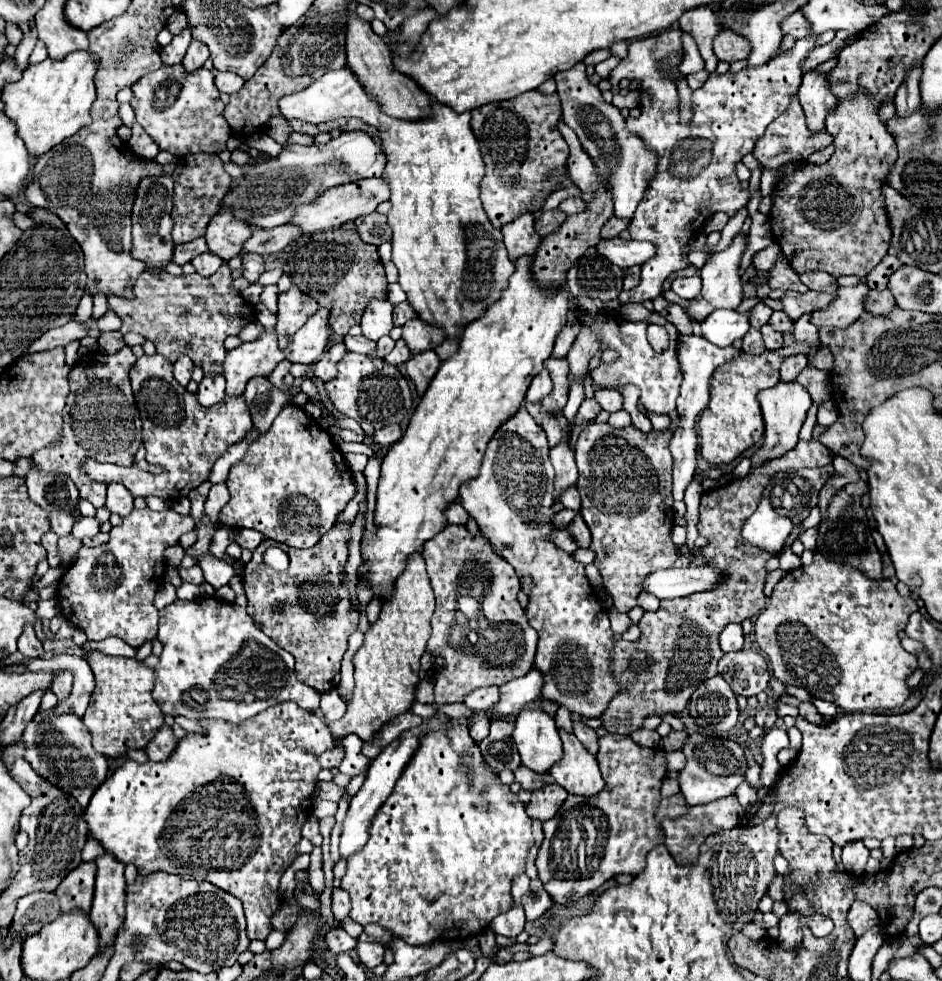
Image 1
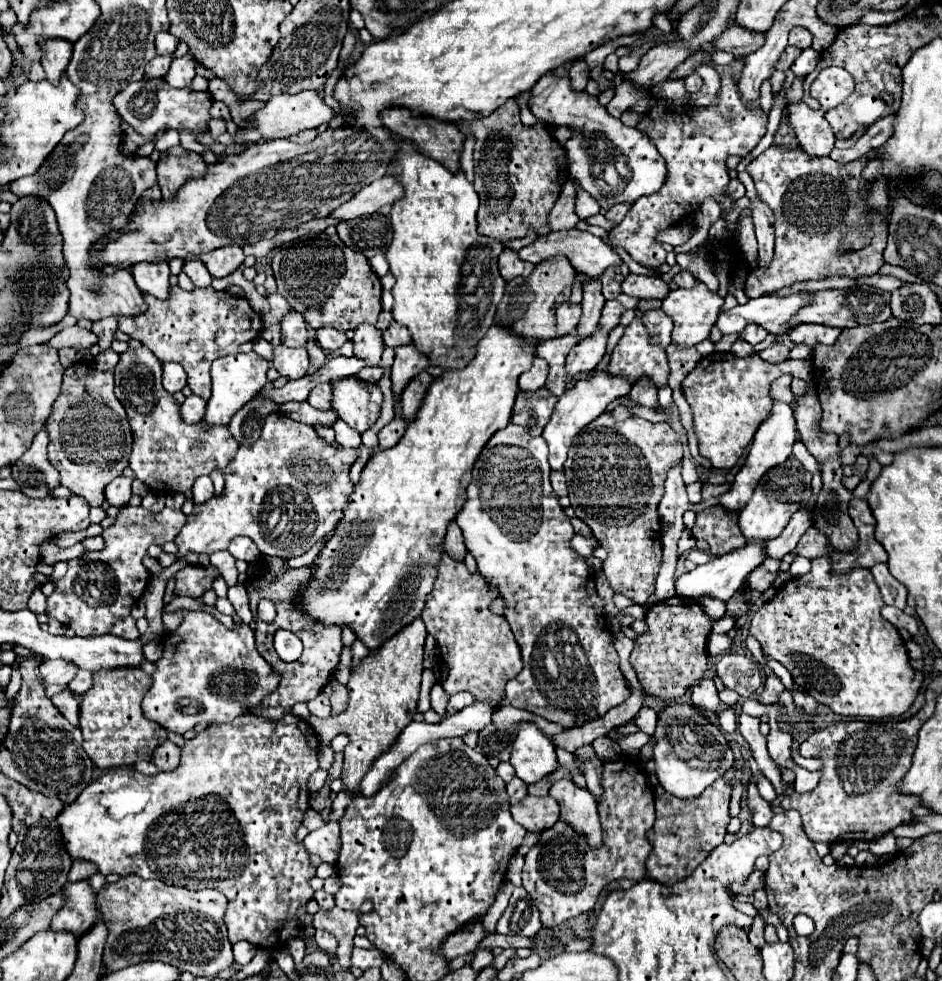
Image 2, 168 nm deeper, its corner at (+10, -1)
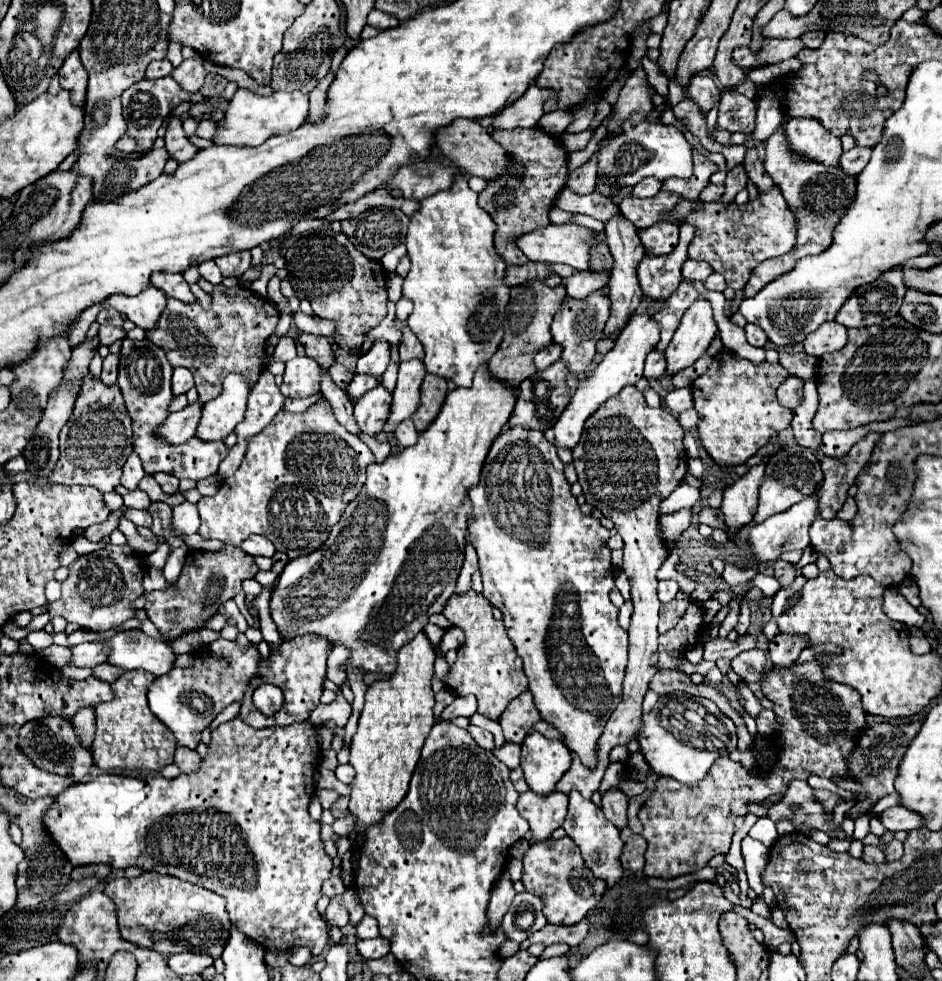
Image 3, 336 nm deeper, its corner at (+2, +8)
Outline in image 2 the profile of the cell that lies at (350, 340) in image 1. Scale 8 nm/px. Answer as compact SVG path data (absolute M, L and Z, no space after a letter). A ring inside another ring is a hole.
M320 327L318 329L318 345L324 351L336 351L346 343L346 335L342 331L336 331L332 327Z

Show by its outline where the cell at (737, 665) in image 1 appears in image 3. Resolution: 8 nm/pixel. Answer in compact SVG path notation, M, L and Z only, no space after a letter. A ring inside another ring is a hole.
M758 648L746 650L736 658L732 658L732 670L746 684L758 684L764 678L764 668L766 668L766 654Z

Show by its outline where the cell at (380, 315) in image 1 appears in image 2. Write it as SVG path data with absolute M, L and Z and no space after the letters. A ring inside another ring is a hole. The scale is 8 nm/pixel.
M360 325L354 331L354 355L364 361L366 367L374 367L382 357L382 339L380 331L374 325Z

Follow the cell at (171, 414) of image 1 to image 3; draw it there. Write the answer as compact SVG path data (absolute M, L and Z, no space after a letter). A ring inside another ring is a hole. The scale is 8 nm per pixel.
M122 340L120 352L120 370L118 370L118 386L126 400L128 412L134 422L134 452L140 456L146 474L164 472L176 478L190 478L194 482L214 476L218 472L218 464L226 458L228 446L220 442L204 442L198 436L192 436L184 444L170 444L156 434L158 426L168 418L168 406L174 400L170 390L172 366L162 348L154 346L150 340Z

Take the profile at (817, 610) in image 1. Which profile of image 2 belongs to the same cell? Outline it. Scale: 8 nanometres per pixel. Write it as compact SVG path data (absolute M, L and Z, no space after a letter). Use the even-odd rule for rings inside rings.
M822 557L822 559L812 559L812 571L810 571L810 573L788 581L782 589L778 589L778 593L776 593L776 597L774 597L772 601L762 603L762 605L754 611L752 621L750 621L750 635L754 635L754 637L760 641L762 649L768 653L768 657L780 661L780 663L792 673L792 679L794 679L796 683L804 685L804 687L808 689L808 693L810 693L818 703L830 707L834 713L846 715L846 717L872 717L872 719L900 717L902 713L906 713L906 711L912 707L912 703L914 703L914 699L916 699L916 695L918 695L918 691L920 691L920 687L922 687L924 673L912 669L910 657L908 657L908 651L906 651L906 645L904 645L904 641L902 641L898 629L896 629L894 625L890 625L888 621L882 619L880 609L884 607L884 601L882 601L880 589L878 589L878 585L876 585L872 573L870 573L868 569L856 569L856 571L852 571L852 573L848 573L848 575L832 575L830 567L832 567L832 565L830 565L830 559L824 559L824 557Z

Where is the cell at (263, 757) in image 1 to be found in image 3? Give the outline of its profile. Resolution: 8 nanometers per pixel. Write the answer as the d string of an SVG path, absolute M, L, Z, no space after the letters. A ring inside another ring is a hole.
M236 716L230 722L220 724L212 730L212 740L208 744L208 754L202 758L202 764L192 774L180 774L178 778L162 778L162 776L122 776L122 774L100 774L84 784L68 786L60 796L56 796L56 802L48 808L48 814L44 816L44 824L52 838L62 846L64 854L74 866L82 864L108 864L110 868L124 870L126 866L138 866L142 870L154 870L160 874L170 874L182 880L188 880L192 884L200 884L216 894L222 894L226 898L226 910L230 914L230 920L236 924L238 932L252 938L264 948L278 948L278 950L290 950L294 946L308 946L314 956L322 954L322 950L328 946L328 924L318 914L316 902L322 896L320 888L322 882L330 878L332 870L332 858L324 852L322 840L320 840L320 824L314 822L308 814L308 804L316 792L314 772L320 764L320 744L316 740L316 728L306 720L300 724L290 726L270 726L270 728L252 728L248 726L240 716Z

